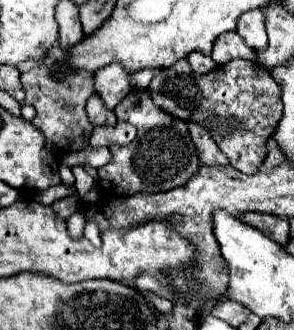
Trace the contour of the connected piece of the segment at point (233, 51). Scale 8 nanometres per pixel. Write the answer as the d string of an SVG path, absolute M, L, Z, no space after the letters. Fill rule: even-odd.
M232 31L232 33L224 33L218 37L210 57L212 57L212 61L216 61L216 65L224 65L226 61L232 61L232 59L256 61L256 51L246 47L242 37L236 31Z

